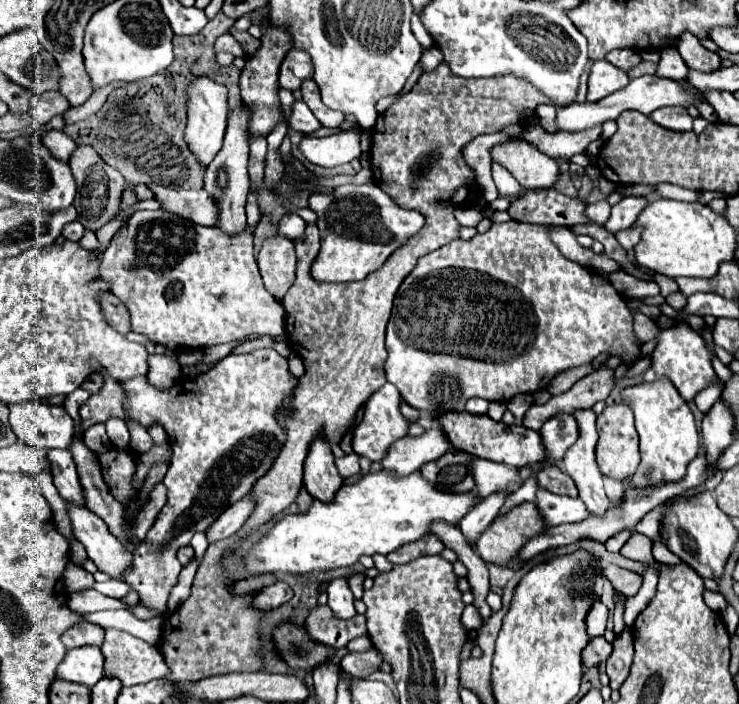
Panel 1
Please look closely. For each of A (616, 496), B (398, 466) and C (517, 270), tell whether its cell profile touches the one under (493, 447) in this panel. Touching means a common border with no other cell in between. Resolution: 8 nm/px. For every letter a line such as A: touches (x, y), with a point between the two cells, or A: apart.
A: apart
B: touches (448, 437)
C: touches (449, 412)

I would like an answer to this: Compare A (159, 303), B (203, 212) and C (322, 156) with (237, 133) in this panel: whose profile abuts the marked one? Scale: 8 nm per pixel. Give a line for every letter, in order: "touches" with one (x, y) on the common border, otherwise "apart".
A: touches (227, 232)
B: touches (216, 202)
C: apart

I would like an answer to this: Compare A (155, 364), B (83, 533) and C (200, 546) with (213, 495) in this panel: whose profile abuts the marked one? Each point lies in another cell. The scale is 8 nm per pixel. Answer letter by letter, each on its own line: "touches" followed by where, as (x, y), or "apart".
A: touches (160, 389)
B: touches (130, 567)
C: touches (194, 534)

